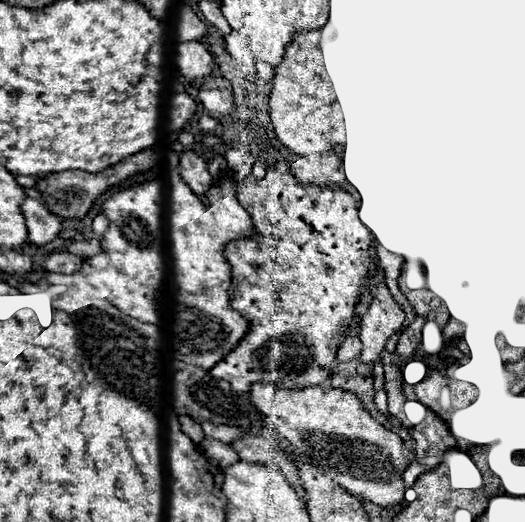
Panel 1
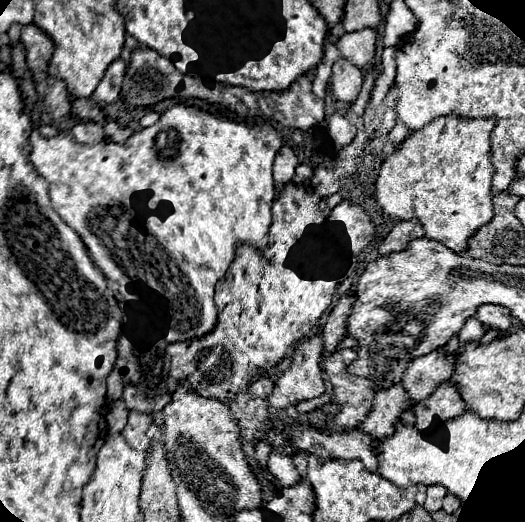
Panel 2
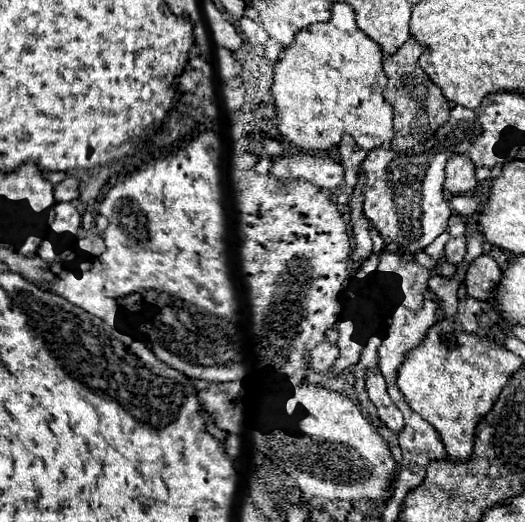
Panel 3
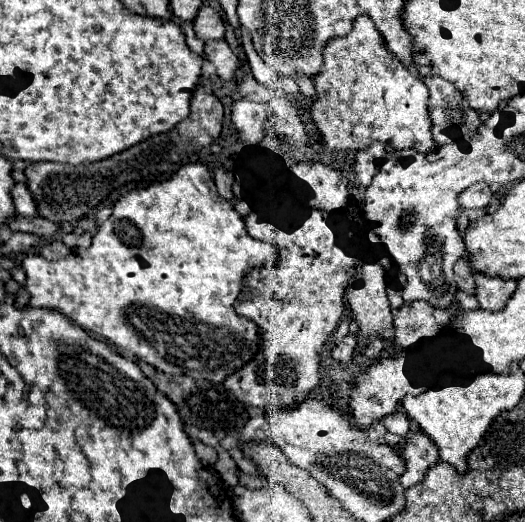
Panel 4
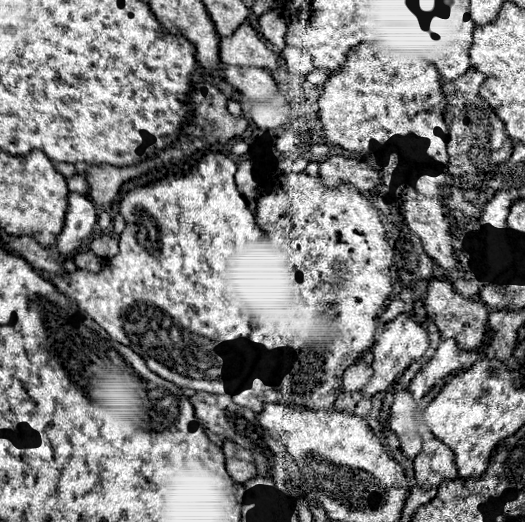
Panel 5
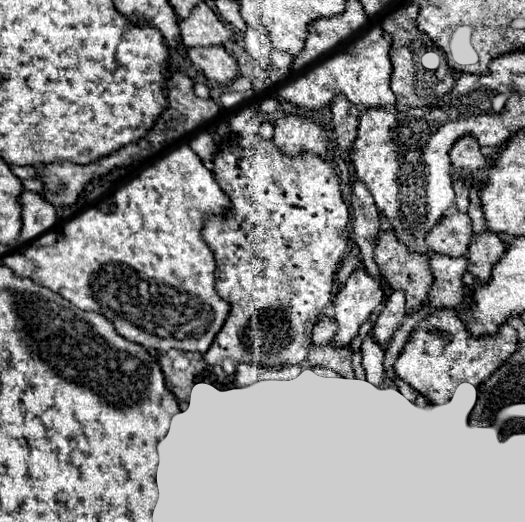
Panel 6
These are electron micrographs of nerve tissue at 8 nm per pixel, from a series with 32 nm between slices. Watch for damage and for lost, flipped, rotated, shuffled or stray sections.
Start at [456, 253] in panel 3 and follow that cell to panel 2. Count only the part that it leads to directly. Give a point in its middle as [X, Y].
[425, 374]

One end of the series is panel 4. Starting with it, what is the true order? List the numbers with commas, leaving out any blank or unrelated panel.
4, 2, 1, 6, 5, 3

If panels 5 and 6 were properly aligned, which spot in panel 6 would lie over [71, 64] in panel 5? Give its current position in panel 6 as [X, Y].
[39, 69]

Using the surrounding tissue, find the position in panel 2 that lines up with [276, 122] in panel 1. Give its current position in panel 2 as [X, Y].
[382, 171]

